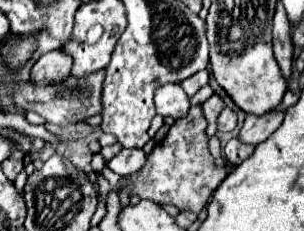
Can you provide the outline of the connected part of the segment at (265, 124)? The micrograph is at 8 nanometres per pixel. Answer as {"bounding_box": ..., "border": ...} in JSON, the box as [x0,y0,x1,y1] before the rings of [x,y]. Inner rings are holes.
{"bounding_box":[239,111,283,145],"border":[[[273,111],[273,113],[265,113],[265,117],[253,117],[247,115],[241,131],[239,131],[239,139],[247,145],[259,145],[265,139],[271,137],[271,133],[281,125],[283,121],[283,113],[281,111]]]}

